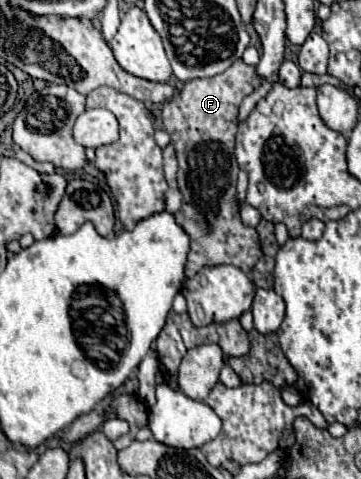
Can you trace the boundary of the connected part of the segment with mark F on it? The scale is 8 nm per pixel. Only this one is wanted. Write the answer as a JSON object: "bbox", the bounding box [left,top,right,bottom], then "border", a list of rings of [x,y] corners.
{"bbox":[163,59,261,279],"border":[[[237,59],[233,67],[215,77],[187,81],[183,89],[163,105],[163,125],[177,149],[177,183],[183,195],[183,205],[173,217],[191,239],[185,265],[187,279],[203,267],[225,263],[235,265],[249,275],[261,257],[259,235],[255,229],[241,223],[239,201],[235,195],[239,175],[235,159],[237,111],[243,97],[253,93],[259,83],[261,81],[255,77],[255,69],[243,59]]]}

